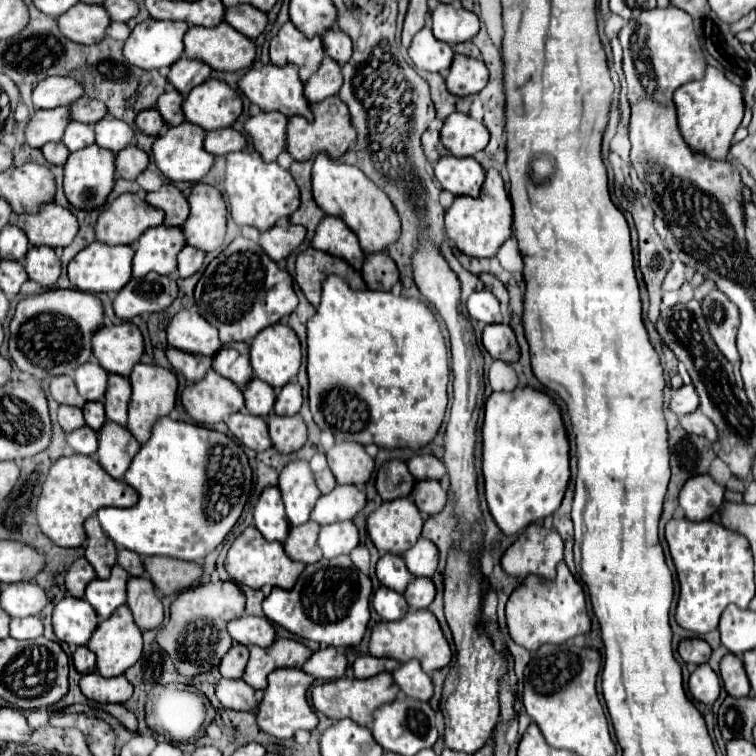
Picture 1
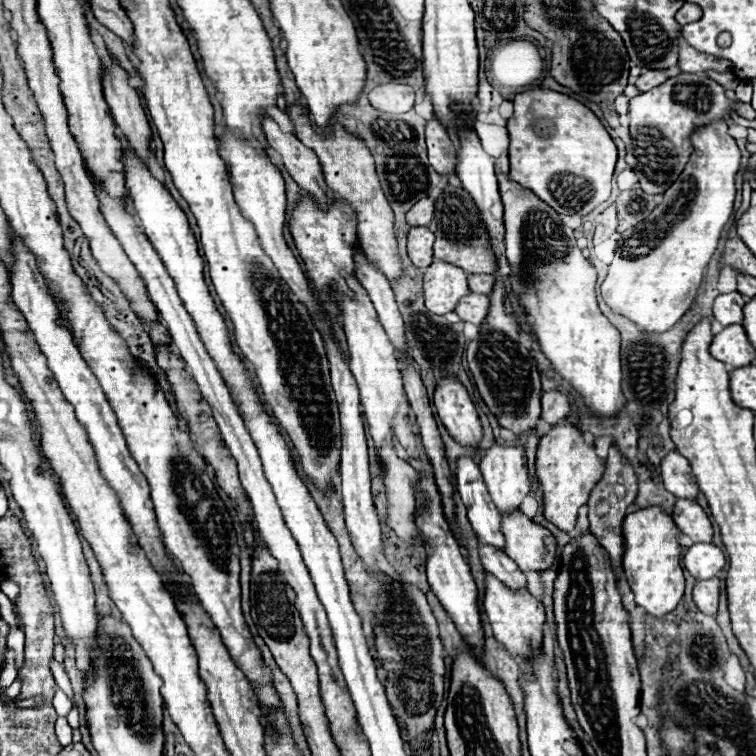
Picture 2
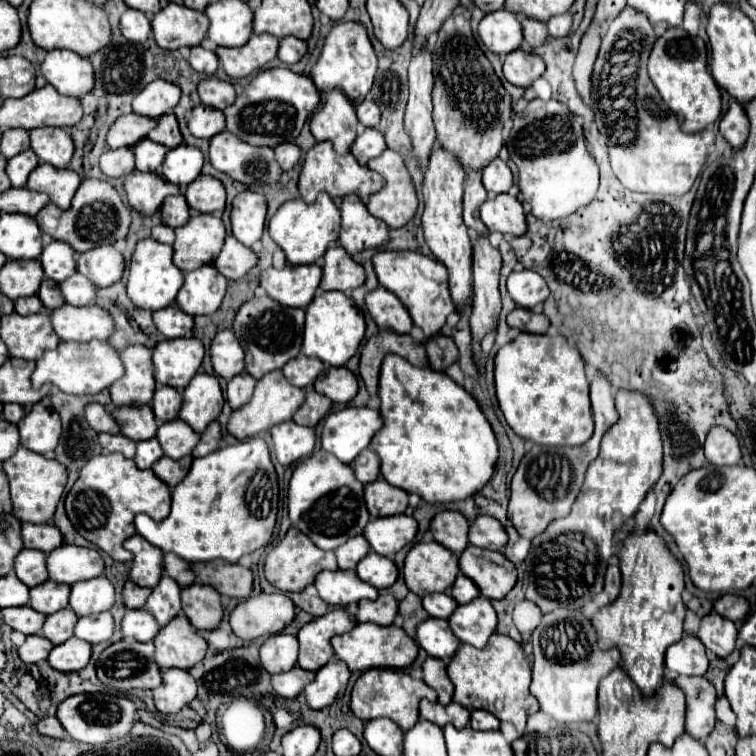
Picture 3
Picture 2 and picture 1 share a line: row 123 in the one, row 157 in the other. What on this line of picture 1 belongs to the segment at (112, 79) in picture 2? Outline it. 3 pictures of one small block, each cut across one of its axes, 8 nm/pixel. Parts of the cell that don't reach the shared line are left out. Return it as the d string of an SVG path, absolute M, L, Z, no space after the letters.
M136 144L126 146L116 154L116 174L124 180L136 180L140 172L148 166L148 154Z

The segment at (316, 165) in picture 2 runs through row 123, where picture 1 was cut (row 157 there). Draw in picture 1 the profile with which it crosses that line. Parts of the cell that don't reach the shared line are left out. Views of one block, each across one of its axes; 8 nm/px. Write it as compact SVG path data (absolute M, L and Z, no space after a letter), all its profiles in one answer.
M258 112L244 122L244 130L250 134L254 148L266 162L274 162L284 150L288 118L280 112Z

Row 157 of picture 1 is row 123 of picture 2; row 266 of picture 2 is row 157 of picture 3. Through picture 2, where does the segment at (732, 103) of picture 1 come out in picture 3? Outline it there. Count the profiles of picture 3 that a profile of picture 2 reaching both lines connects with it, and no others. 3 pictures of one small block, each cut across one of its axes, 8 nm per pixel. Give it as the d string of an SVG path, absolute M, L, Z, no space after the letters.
M630 6L610 22L592 72L592 110L606 138L612 170L628 190L682 196L698 178L708 146L714 144L714 132L710 128L696 134L682 132L676 114L662 102L646 70L656 38L648 16Z

